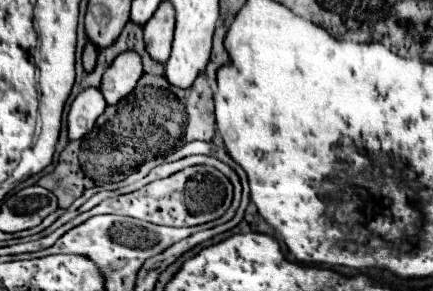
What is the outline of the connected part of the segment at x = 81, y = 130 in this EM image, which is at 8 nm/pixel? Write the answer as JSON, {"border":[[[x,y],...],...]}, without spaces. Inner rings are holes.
{"border":[[[98,88],[82,90],[74,98],[68,112],[68,140],[80,140],[86,136],[94,128],[96,118],[104,112],[104,108],[106,102]]]}

